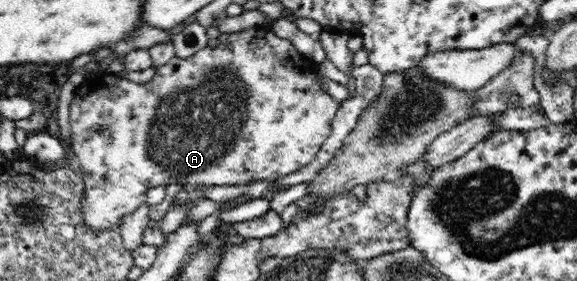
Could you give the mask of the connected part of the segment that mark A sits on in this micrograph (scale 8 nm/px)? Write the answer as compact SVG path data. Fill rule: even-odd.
M256 26L239 32L222 33L216 39L209 39L207 46L188 59L174 56L168 63L156 68L156 75L150 83L133 83L115 75L114 73L95 74L84 79L86 83L80 85L73 93L70 101L69 135L71 144L66 145L71 155L78 156L82 182L84 182L84 197L80 201L84 224L96 233L106 233L112 229L118 230L124 217L133 213L142 203L147 201L147 192L150 187L160 183L182 183L185 188L203 185L244 185L254 179L274 181L284 175L298 171L316 158L325 140L330 135L330 125L333 123L340 103L337 103L323 90L317 76L318 65L300 55L286 39L280 39L271 30L271 26Z

